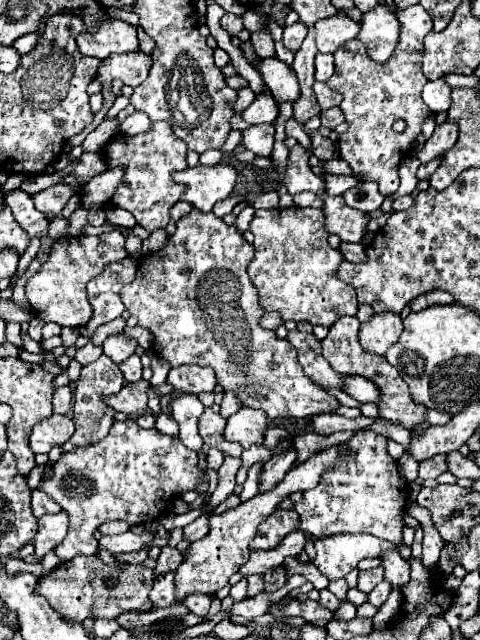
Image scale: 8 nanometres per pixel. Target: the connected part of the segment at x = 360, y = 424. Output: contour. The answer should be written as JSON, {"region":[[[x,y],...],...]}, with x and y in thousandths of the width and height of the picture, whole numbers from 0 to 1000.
{"region":[[[675,645],[675,648],[658,648],[650,664],[658,667],[658,673],[667,680],[688,680],[700,673],[763,673],[771,664],[779,664],[783,655],[775,652],[746,652],[746,655],[721,655],[708,652],[700,645]]]}

